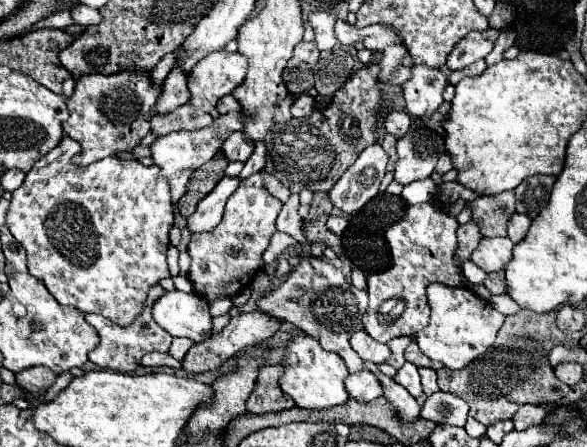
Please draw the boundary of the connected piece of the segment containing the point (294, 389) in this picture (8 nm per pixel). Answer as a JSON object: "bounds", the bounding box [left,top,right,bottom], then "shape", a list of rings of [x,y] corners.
{"bounds":[280,335,350,409],"shape":[[[296,335],[288,343],[288,351],[282,359],[284,375],[280,377],[280,387],[286,395],[294,399],[294,403],[302,409],[328,409],[340,403],[346,403],[350,395],[346,395],[344,381],[350,375],[346,363],[338,353],[328,353],[320,347],[320,343],[310,335]]]}

